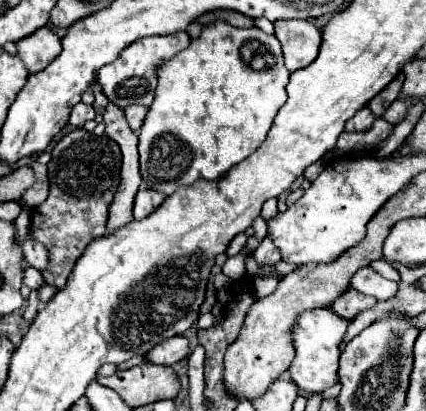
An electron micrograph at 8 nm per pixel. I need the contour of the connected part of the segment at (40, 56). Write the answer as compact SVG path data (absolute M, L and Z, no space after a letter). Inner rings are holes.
M42 27L30 37L18 41L16 47L18 57L22 57L22 63L26 65L28 73L38 73L46 69L46 65L50 65L50 61L62 51L60 39L52 31L48 31L48 27Z

